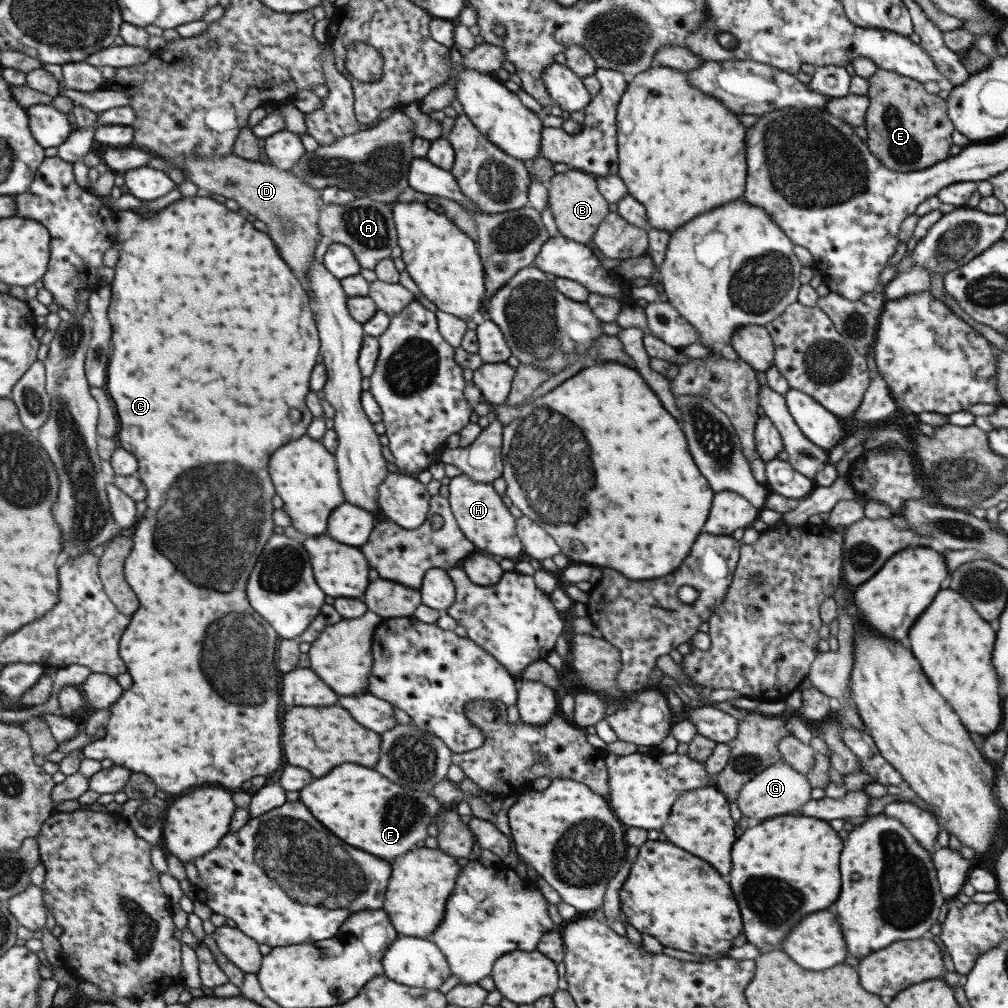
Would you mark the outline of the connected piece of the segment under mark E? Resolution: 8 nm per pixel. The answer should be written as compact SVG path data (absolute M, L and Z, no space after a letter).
M878 69L867 78L867 81L869 82L867 95L869 106L865 121L866 131L868 131L867 146L882 165L895 172L917 172L950 157L950 147L953 146L952 134L956 129L946 113L946 100L928 94L923 83L884 69Z

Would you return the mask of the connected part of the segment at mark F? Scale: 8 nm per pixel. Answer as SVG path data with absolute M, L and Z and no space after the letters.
M358 764L336 766L328 776L302 788L300 800L308 806L312 816L338 838L382 860L394 860L406 854L416 842L428 838L426 828L444 810L432 793L402 788L380 772Z

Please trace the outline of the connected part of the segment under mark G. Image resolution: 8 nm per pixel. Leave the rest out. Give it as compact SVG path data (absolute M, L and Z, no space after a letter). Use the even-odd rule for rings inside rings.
M781 761L765 768L744 784L735 802L743 816L756 820L756 822L762 822L774 816L796 814L800 807L811 799L811 789L806 775L796 772L788 763Z

